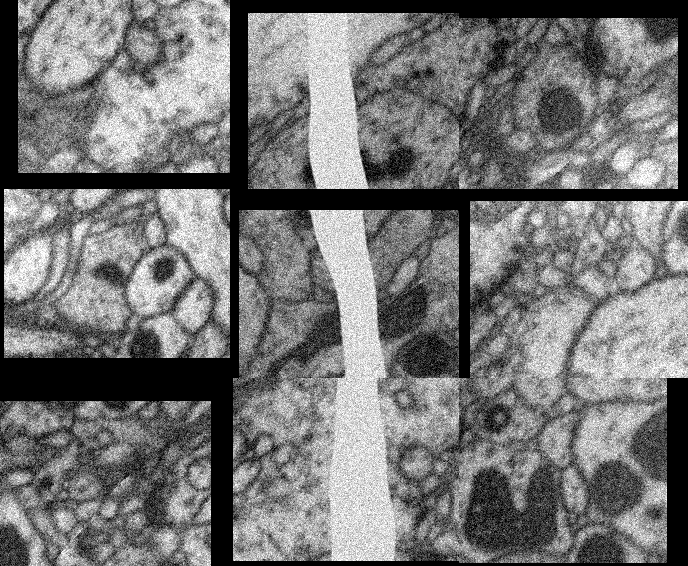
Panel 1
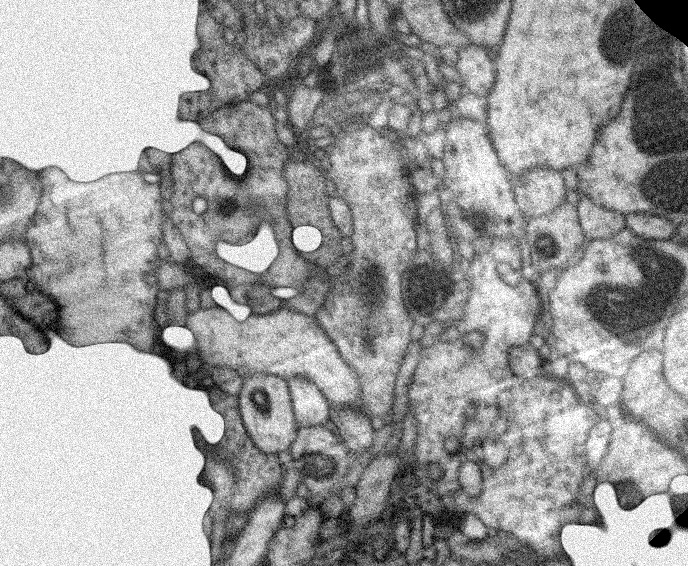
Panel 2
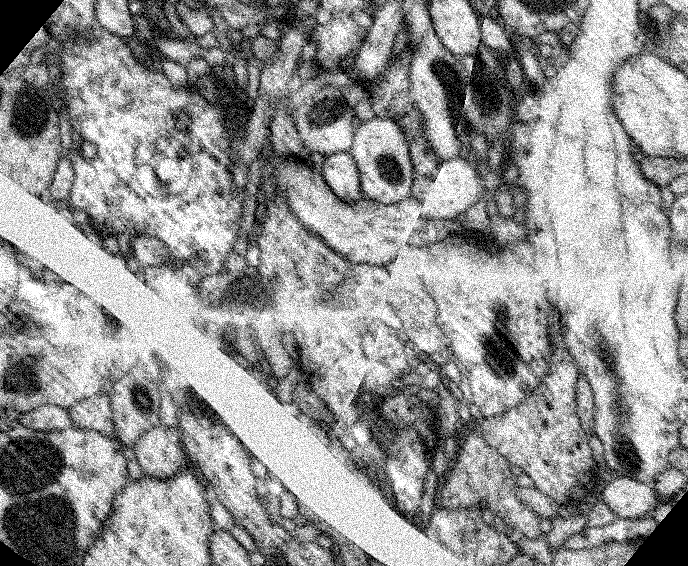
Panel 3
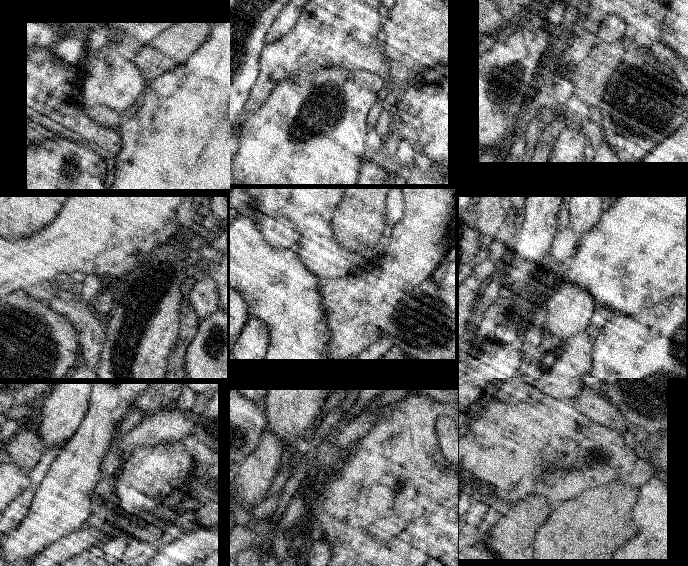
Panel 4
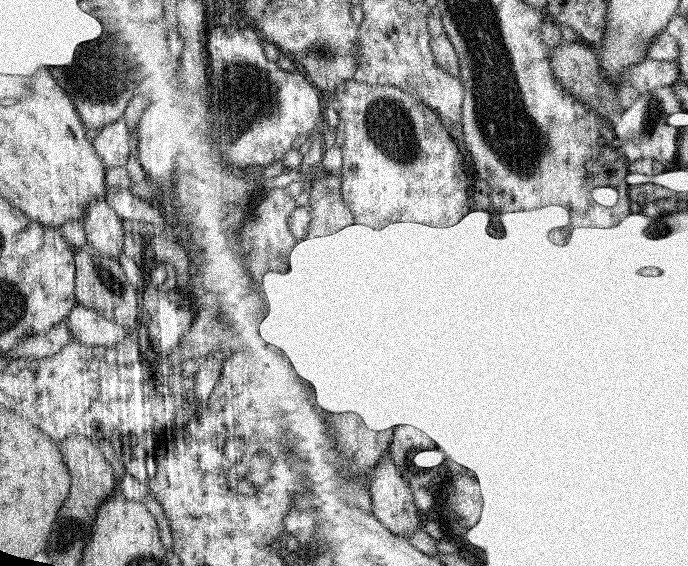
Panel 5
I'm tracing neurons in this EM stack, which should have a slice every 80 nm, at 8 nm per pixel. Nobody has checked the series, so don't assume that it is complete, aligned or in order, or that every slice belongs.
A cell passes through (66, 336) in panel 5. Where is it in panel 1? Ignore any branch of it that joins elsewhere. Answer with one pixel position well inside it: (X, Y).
(575, 492)

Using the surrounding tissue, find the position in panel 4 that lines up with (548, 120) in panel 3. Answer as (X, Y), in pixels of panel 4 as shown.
(112, 243)

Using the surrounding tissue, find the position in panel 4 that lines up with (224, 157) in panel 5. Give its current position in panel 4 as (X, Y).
(512, 150)

